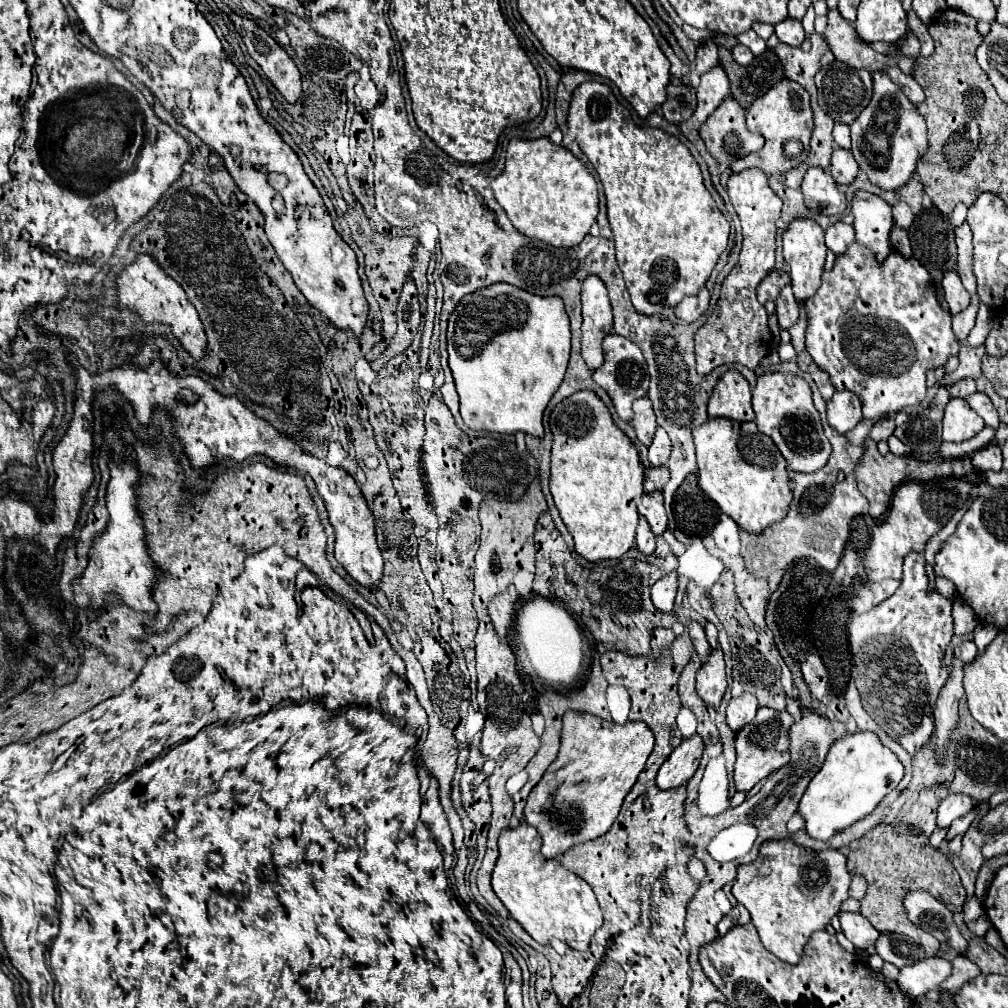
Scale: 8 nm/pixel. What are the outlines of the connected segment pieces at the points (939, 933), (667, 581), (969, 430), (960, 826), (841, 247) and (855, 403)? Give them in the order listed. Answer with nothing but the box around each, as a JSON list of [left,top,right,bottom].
[[904,890,968,954],[652,572,678,612],[944,398,984,442],[946,806,978,840],[826,222,854,256],[828,390,862,434]]

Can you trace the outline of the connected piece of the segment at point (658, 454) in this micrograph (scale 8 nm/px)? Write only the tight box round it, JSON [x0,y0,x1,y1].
[648,428,672,466]

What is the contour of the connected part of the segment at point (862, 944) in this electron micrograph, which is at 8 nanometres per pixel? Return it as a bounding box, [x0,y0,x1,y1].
[840,912,880,950]

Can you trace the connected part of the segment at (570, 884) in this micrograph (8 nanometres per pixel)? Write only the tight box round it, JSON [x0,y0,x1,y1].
[492,822,602,950]

